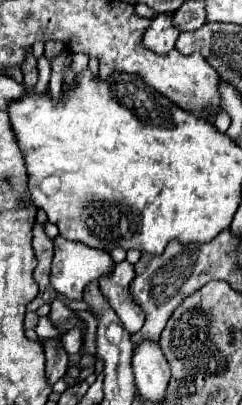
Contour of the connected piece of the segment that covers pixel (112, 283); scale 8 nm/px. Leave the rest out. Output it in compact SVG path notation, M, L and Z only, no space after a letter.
M119 262L119 264L115 264L115 268L109 276L101 276L101 280L99 280L103 296L107 298L107 302L111 304L111 308L115 310L115 314L123 322L123 328L129 334L139 332L145 322L143 310L133 302L131 292L129 292L129 284L131 284L133 276L135 276L133 266L127 262Z

